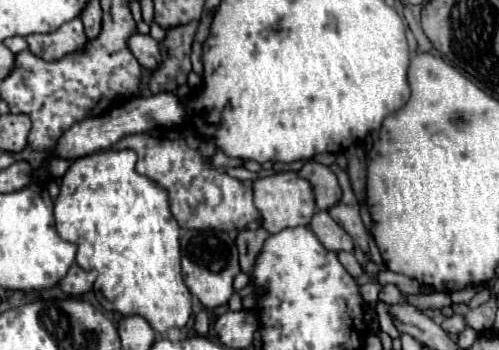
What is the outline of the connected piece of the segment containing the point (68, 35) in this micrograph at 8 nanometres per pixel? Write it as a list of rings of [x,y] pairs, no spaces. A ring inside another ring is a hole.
[[[80,18],[66,22],[56,32],[50,34],[32,34],[26,38],[28,50],[46,62],[54,62],[56,58],[64,58],[64,54],[72,54],[72,50],[80,50],[80,46],[88,44],[84,34],[84,26]]]

